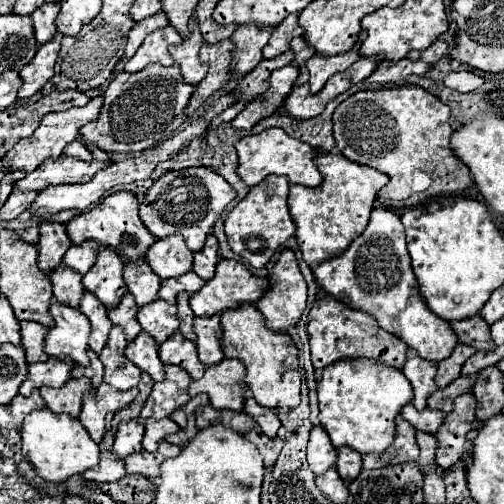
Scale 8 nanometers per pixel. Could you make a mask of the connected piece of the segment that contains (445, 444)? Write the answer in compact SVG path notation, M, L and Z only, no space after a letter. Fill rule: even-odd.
M462 393L454 399L454 409L444 415L444 423L438 429L438 449L436 449L436 463L442 469L454 465L466 445L466 435L474 429L474 409L476 397L472 393Z

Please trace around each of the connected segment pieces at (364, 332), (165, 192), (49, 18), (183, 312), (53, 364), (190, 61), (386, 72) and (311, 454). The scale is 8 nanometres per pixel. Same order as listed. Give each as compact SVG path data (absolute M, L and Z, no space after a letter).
M326 295L322 299L316 299L308 313L308 335L310 335L310 349L312 349L312 363L316 369L324 369L340 359L352 359L352 357L368 357L382 361L386 365L402 369L406 361L408 347L388 331L384 331L378 321L374 321L366 311L350 309L346 303L336 301L334 297Z
M188 167L180 171L166 171L148 191L140 203L140 219L154 237L166 237L180 233L192 251L202 249L206 233L224 211L224 207L236 197L236 191L220 175L206 167Z
M44 3L40 9L36 9L32 13L32 21L34 21L34 35L36 35L36 41L42 45L46 41L50 41L56 33L56 25L54 25L54 19L58 17L60 13L60 5L54 5L54 3Z
M178 293L176 297L176 307L178 307L178 321L180 321L180 331L186 339L196 341L196 333L192 329L192 321L194 321L194 313L188 305L188 293Z
M48 357L44 363L34 363L28 367L28 377L20 387L22 395L30 395L34 387L62 387L70 379L70 369L74 361L58 361L58 357Z
M192 17L188 25L190 25L190 31L192 31L190 37L184 39L180 45L172 45L170 53L172 53L174 61L180 65L184 81L190 83L190 85L198 85L206 77L206 63L202 63L200 57L198 57L200 47L204 45L204 37L198 29L196 17Z
M402 59L394 65L386 65L386 61L382 61L378 65L378 69L368 77L368 81L378 83L378 85L390 85L390 83L404 81L406 75L424 75L428 69L432 69L432 65L428 65L424 61Z
M322 425L312 427L310 431L310 441L308 441L308 463L310 469L320 475L326 473L330 465L336 463L336 449L330 443L328 433L322 429Z

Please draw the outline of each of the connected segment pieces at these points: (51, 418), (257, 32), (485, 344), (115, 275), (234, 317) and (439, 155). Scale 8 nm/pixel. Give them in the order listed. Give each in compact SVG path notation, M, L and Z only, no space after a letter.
M36 409L30 413L20 429L22 435L22 453L32 463L36 475L40 475L46 481L66 481L72 475L84 473L86 469L98 465L100 461L100 449L92 441L92 437L86 433L82 423L76 417L70 417L68 413L52 413L50 409Z
M240 25L234 31L232 41L236 51L230 65L234 75L246 75L262 61L262 49L268 43L272 31L274 29L254 29L254 25Z
M480 315L476 317L468 317L468 319L460 319L460 321L452 321L450 323L452 329L458 335L458 341L472 345L476 349L494 349L494 339L490 337L490 325L486 321L482 321Z
M100 247L94 267L82 277L84 289L94 293L108 309L118 305L122 293L126 293L122 267L124 267L124 261L114 249Z
M238 305L238 309L226 309L222 315L222 349L226 357L240 359L246 365L246 383L252 389L252 397L262 407L280 409L280 407L296 407L300 403L300 373L298 373L298 347L290 339L288 333L276 333L270 331L264 325L262 313L254 305Z
M400 85L400 87L390 87L390 89L366 89L366 91L358 91L354 95L350 95L348 99L344 99L334 115L334 139L336 139L336 147L340 149L340 153L344 157L348 157L350 161L356 161L360 165L370 165L382 173L386 173L390 179L408 179L410 181L410 189L412 195L408 199L380 199L380 203L384 207L390 209L406 209L406 207L416 207L422 201L428 201L432 197L438 195L456 195L462 193L464 189L468 189L472 185L472 177L470 177L470 169L452 155L448 143L450 143L450 135L452 135L452 127L448 123L450 119L450 109L434 95L430 95L426 89L418 87L418 85Z

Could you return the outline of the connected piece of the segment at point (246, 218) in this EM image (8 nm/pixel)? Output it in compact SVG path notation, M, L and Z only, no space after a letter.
M268 175L262 183L254 185L248 195L238 201L238 205L226 215L224 229L228 237L230 249L244 257L252 267L264 267L274 253L280 249L280 245L290 239L296 231L296 225L288 213L288 179L280 175Z

